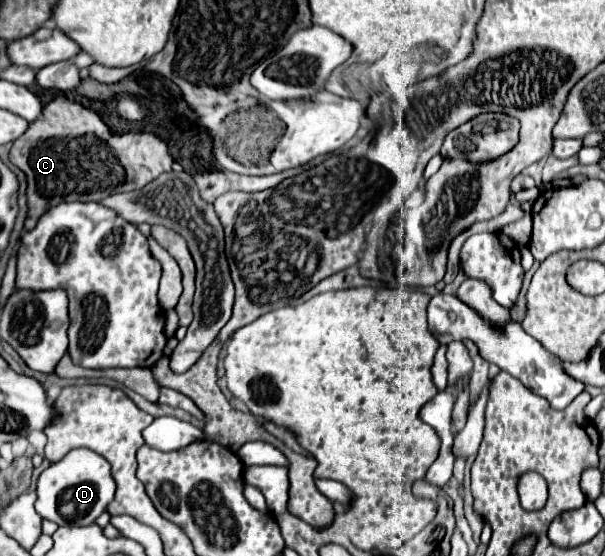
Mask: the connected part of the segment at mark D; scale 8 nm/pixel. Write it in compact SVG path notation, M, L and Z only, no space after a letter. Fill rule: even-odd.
M73 449L39 475L35 511L57 525L89 525L107 509L113 495L115 483L109 463L89 449Z

